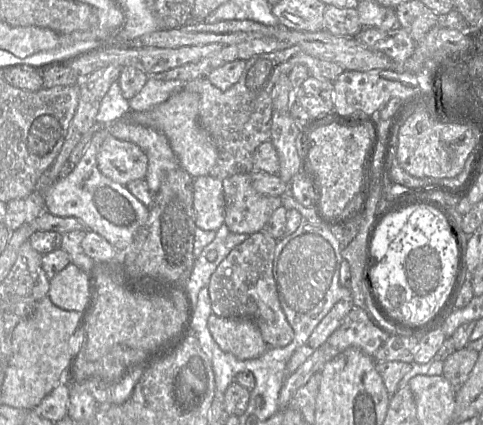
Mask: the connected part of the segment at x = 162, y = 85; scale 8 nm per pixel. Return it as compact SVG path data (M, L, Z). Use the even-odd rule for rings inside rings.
M148 76L141 91L128 100L131 111L145 111L168 100L173 94L183 91L183 80L161 80Z

